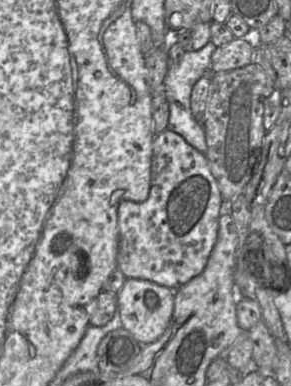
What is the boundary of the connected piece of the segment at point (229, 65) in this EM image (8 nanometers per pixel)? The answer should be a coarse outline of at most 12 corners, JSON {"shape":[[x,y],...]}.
{"shape":[[259,33],[235,38],[217,47],[211,73],[253,63]]}

